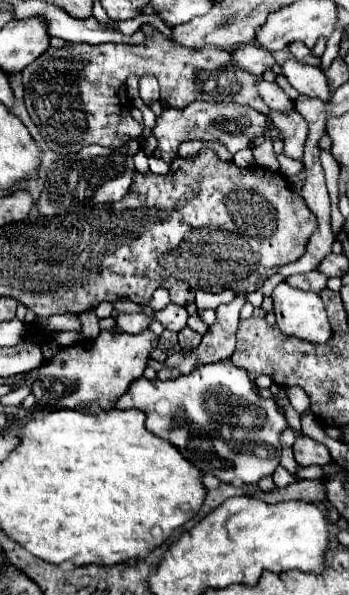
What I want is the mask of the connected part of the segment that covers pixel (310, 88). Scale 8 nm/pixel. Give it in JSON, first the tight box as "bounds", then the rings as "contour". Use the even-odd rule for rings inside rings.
{"bounds":[282,60,328,100],"contour":[[[286,60],[282,64],[282,74],[288,78],[288,82],[306,96],[316,96],[320,100],[328,100],[328,82],[326,76],[318,66],[306,66],[298,60]]]}

